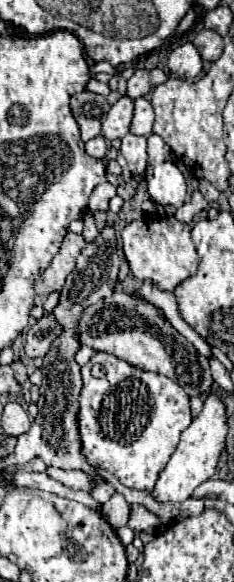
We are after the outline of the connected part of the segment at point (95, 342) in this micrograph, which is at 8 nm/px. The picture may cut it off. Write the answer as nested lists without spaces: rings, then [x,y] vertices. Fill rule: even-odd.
[[[114,292],[110,298],[104,298],[98,304],[82,310],[76,326],[76,336],[80,340],[80,346],[90,346],[96,352],[114,354],[116,358],[122,358],[124,362],[130,362],[140,370],[168,376],[170,380],[180,384],[188,392],[188,396],[206,394],[214,384],[208,358],[198,354],[198,350],[172,328],[158,306],[142,298],[134,298],[132,294]]]

